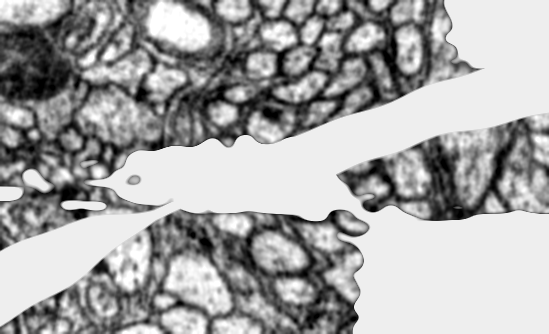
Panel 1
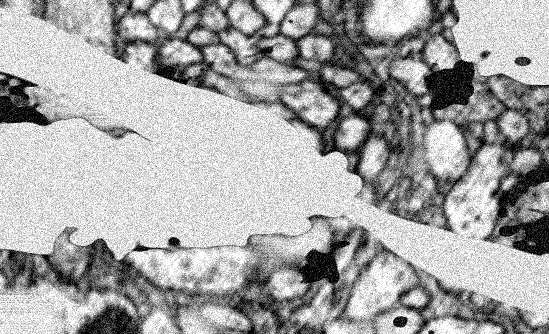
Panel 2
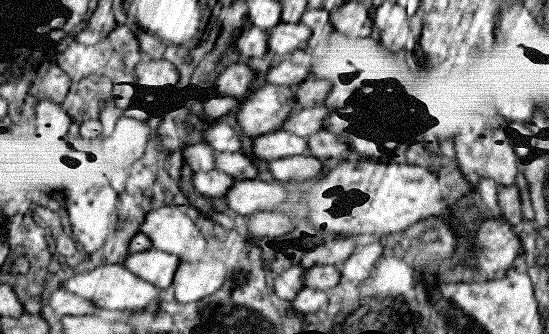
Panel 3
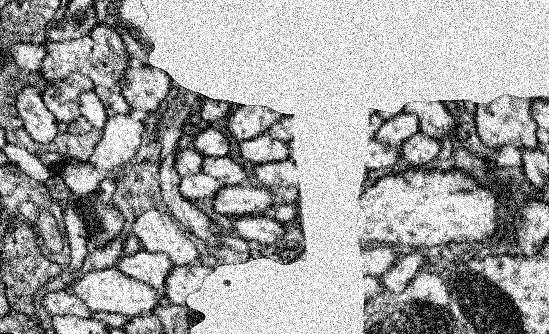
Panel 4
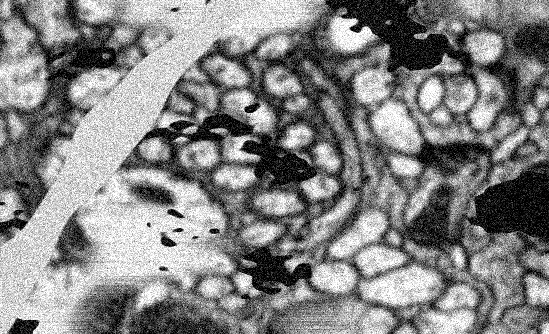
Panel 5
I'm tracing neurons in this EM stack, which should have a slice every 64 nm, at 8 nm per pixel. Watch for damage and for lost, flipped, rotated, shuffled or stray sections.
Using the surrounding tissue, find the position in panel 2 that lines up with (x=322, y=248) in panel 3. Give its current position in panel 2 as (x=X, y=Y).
(x=225, y=311)

